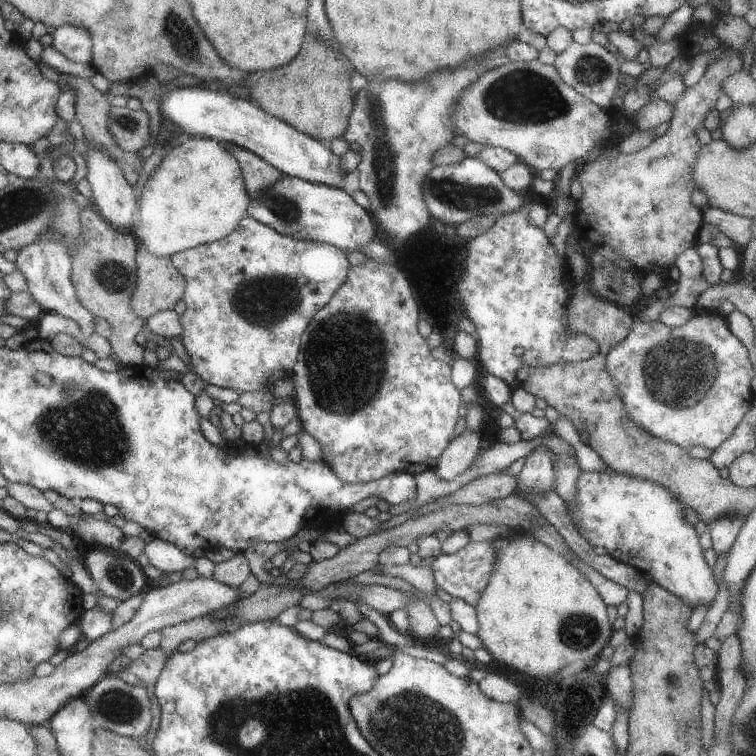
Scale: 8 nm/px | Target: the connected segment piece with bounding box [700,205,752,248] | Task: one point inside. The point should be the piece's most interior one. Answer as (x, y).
(737, 229)

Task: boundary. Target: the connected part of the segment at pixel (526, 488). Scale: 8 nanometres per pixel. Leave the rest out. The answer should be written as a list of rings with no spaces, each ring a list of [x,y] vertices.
[[[545,445],[536,446],[525,455],[525,462],[515,475],[518,491],[536,493],[539,491],[554,490],[554,472],[549,455],[552,452]]]

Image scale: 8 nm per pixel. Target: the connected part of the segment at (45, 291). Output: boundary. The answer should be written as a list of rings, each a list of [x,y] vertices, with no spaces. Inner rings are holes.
[[[44,235],[34,243],[24,246],[17,251],[14,260],[16,269],[21,272],[26,280],[27,292],[44,311],[54,312],[70,318],[78,323],[81,338],[87,339],[93,330],[93,316],[79,303],[75,296],[74,286],[70,279],[70,256],[65,247],[54,235]]]

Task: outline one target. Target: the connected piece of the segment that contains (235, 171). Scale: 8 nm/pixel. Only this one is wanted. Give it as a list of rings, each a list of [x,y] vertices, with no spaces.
[[[208,138],[187,140],[173,147],[147,176],[134,212],[135,229],[130,232],[149,254],[168,257],[177,251],[227,236],[246,216],[249,203],[237,159],[217,141]]]

